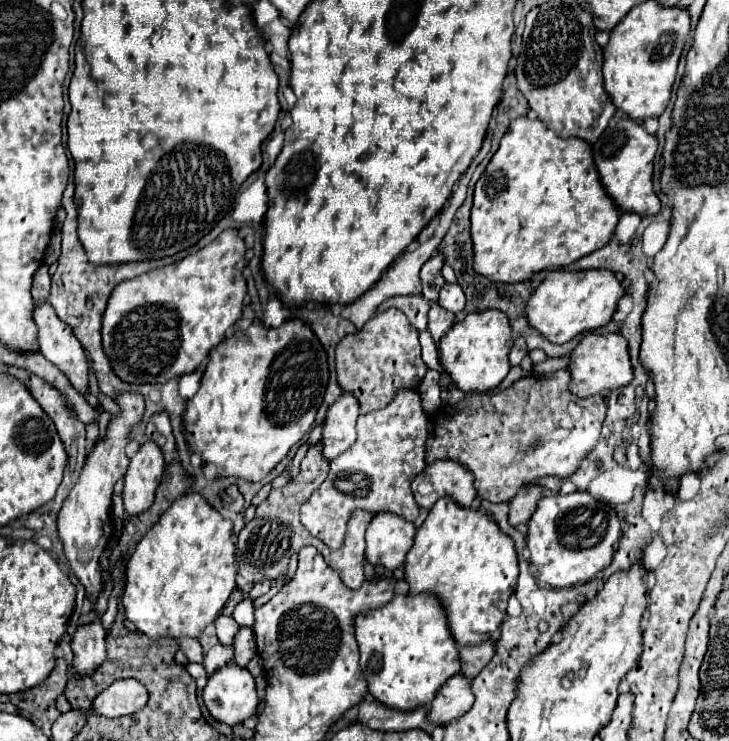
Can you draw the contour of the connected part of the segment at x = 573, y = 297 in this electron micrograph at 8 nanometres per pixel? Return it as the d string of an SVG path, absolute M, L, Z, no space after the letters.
M586 269L586 271L550 271L548 277L536 287L528 305L528 323L540 331L552 343L566 343L572 337L604 327L612 321L618 301L626 295L624 283L606 269Z

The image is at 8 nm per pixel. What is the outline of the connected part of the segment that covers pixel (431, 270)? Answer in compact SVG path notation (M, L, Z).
M442 253L432 255L430 261L426 261L426 265L420 271L420 279L422 279L422 297L426 297L428 301L436 301L438 293L444 285L444 277L440 277L444 265L444 257Z

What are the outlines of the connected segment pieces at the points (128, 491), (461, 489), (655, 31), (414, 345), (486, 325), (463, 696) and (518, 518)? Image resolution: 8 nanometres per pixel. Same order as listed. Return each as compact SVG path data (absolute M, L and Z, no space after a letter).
M154 441L140 445L136 455L130 459L130 465L124 475L122 499L128 515L140 515L152 505L156 487L162 479L162 471L162 449Z
M434 461L428 463L426 469L412 481L412 493L414 499L420 507L430 509L440 497L454 497L460 505L470 507L472 501L476 499L476 489L474 489L474 475L470 473L470 469L466 469L466 465L458 465L456 461Z
M646 1L638 7L634 7L612 31L610 41L604 47L604 89L612 97L614 105L622 109L630 119L644 121L646 117L660 117L670 101L672 85L676 67L682 55L682 49L686 45L686 39L690 35L690 13L684 7L666 7L660 1Z
M388 309L372 317L358 333L346 335L336 349L338 383L344 391L352 391L358 397L362 413L386 407L396 389L414 387L414 383L424 377L426 369L420 357L418 331L398 309Z
M486 309L482 313L470 313L464 321L452 325L452 329L440 341L440 359L444 369L450 373L452 383L468 391L488 391L504 381L510 371L508 353L512 349L514 337L506 313Z
M458 673L440 687L434 701L430 703L430 723L446 725L448 721L464 715L472 707L472 703L474 695L470 689L470 681L466 681Z
M526 485L526 489L520 489L514 497L514 501L510 501L510 525L518 525L518 523L528 523L536 503L546 495L546 489L542 485Z

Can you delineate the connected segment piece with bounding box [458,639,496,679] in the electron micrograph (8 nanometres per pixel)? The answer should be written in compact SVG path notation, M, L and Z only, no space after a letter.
M484 641L482 645L466 645L466 647L460 647L460 663L462 663L462 673L468 677L468 679L474 679L482 669L484 665L494 657L494 641Z

